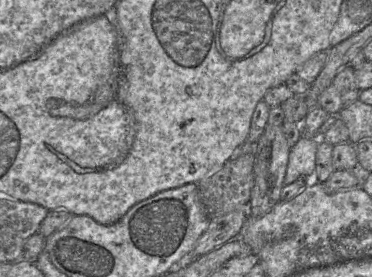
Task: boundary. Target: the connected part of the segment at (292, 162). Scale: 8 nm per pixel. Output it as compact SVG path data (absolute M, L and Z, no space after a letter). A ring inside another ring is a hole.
M302 136L291 147L284 185L289 185L300 178L314 175L318 143L319 139Z

